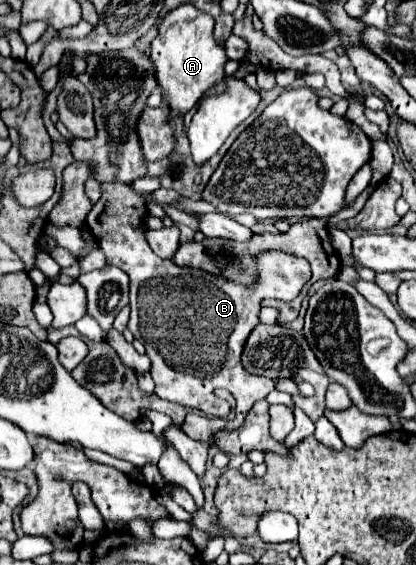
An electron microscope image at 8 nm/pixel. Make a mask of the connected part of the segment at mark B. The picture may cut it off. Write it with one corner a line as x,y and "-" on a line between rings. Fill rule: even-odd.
113,182
113,184
101,184
101,198
91,208
85,222
87,222
87,228
93,232
99,248
105,252
105,262
109,266
121,268
129,276
131,318
129,318
127,328
131,330
135,340
139,340
145,346
145,350
147,350
145,354
151,358
151,364
153,364
151,376
155,380
155,396
169,400
169,402
177,402
187,408
205,410
205,400
215,400
213,390
221,386
221,388
229,390
233,394
233,398
237,400
237,416
235,416
233,424
235,424
235,428
241,428
251,406
276,389
274,379
266,376
251,376
241,366
243,344
245,344
247,336
251,334
253,326
259,324
259,320
257,320
257,314
261,310
259,302
263,298
275,298
275,296
278,296
278,300
284,301
297,298
301,288
305,286
305,282
311,278
309,262
305,262
299,256
277,252
277,250
263,252
261,256
257,256
259,282
255,286
247,288
247,286
241,286
241,284
235,284
229,280
221,280
209,272
181,268
181,266
173,264
171,260
157,258
145,240
145,232
147,232
145,218
147,216
149,216
149,208
143,200
143,196
127,184
-
179,318
181,318
181,322
183,322
183,318
187,318
183,328
179,328
179,324
181,324

